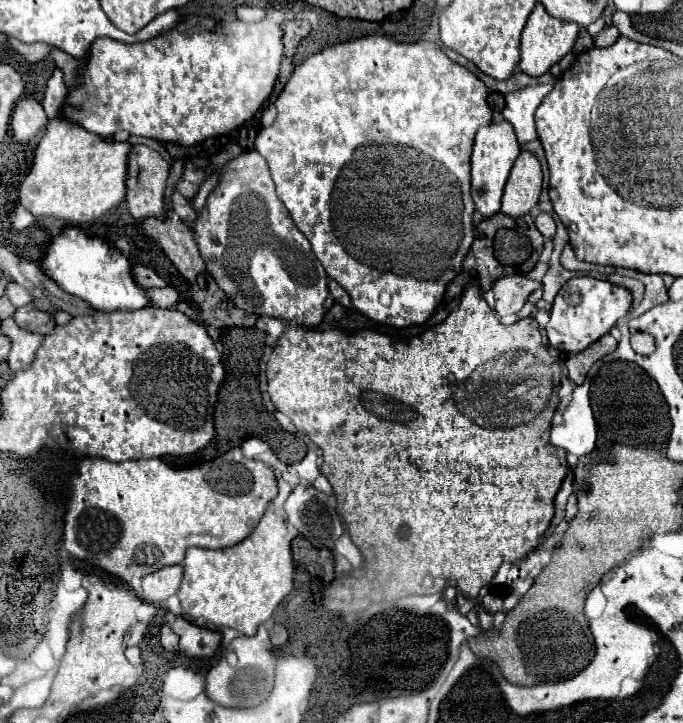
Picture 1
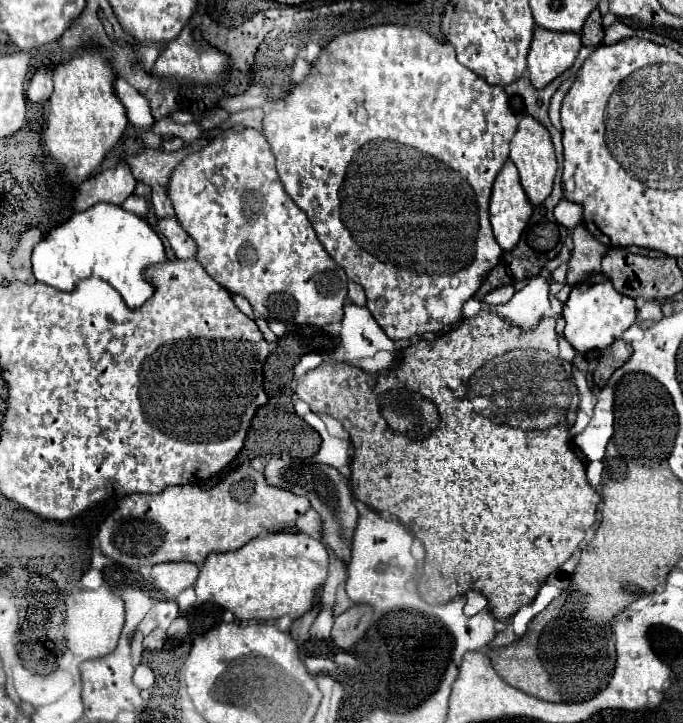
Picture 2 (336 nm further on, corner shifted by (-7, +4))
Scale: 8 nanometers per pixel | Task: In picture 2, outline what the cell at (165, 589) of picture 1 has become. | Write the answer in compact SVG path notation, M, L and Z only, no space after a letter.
M159 563L153 565L151 577L153 583L159 587L161 593L171 601L175 599L183 589L191 587L197 581L199 569L193 563Z

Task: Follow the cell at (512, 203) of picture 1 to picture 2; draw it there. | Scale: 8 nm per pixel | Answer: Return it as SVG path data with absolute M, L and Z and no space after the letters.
M525 115L519 123L519 129L517 129L513 141L511 141L509 159L517 165L517 171L521 175L521 185L523 185L529 201L533 205L543 203L551 195L553 179L555 179L555 173L557 173L557 161L555 161L555 151L553 151L549 131L543 125L539 125L539 121Z

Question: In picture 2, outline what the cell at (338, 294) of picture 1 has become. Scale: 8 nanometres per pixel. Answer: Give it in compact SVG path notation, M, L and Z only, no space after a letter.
M349 281L349 299L355 303L355 305L365 305L365 293L363 293L363 287Z

